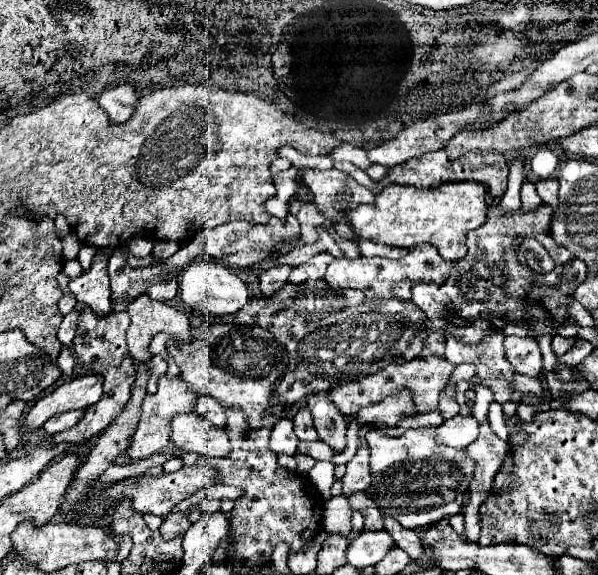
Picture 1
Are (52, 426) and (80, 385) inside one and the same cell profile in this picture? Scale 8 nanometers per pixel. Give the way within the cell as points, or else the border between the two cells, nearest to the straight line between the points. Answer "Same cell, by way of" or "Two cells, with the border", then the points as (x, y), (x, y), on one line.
Two cells, with the border (42, 427), (49, 418), (57, 414), (69, 412), (69, 410), (86, 409)

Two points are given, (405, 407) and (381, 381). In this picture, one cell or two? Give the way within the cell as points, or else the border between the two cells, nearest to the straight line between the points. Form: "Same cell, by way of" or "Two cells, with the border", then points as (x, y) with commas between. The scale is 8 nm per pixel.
Two cells, with the border (355, 419), (361, 408), (381, 403), (385, 396), (397, 395), (404, 390), (412, 392), (416, 414)

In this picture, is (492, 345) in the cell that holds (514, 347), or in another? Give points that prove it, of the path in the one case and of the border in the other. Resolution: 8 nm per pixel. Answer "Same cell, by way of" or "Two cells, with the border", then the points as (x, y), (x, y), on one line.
Two cells, with the border (506, 337), (504, 339), (505, 358), (513, 367), (514, 372)

